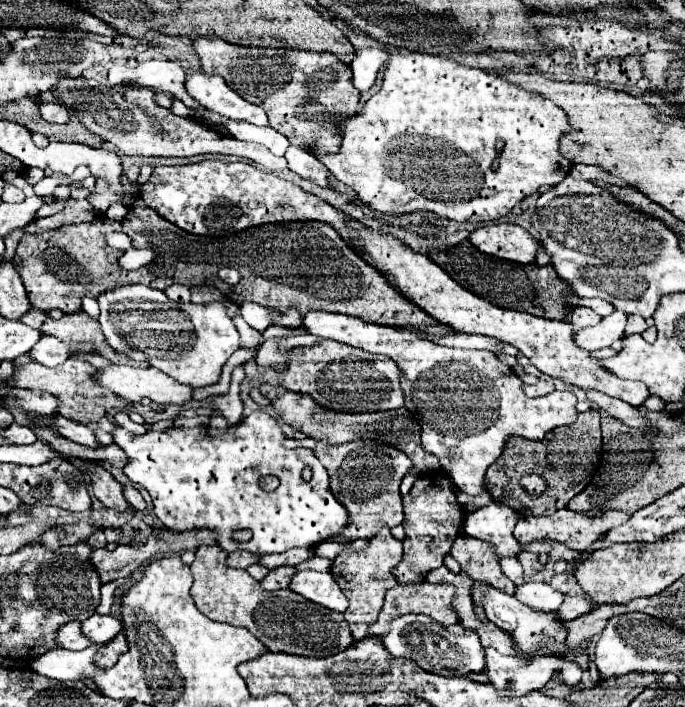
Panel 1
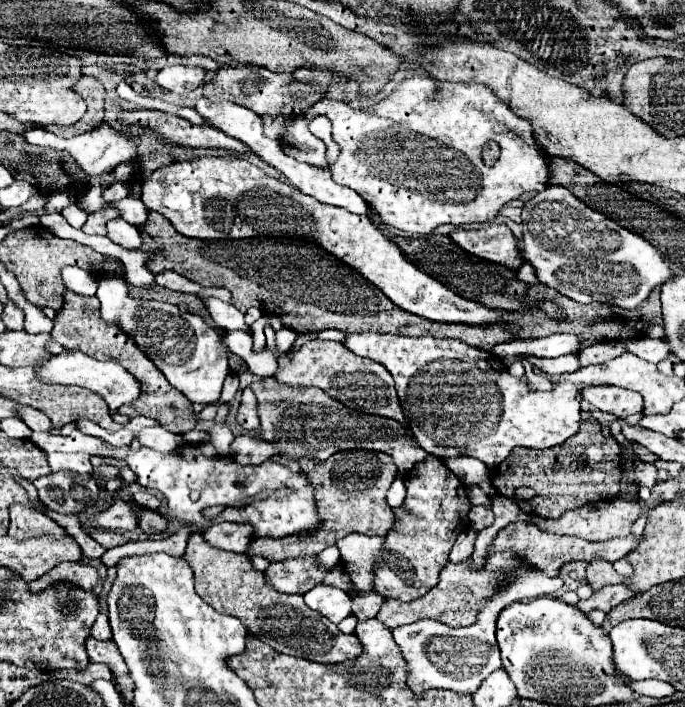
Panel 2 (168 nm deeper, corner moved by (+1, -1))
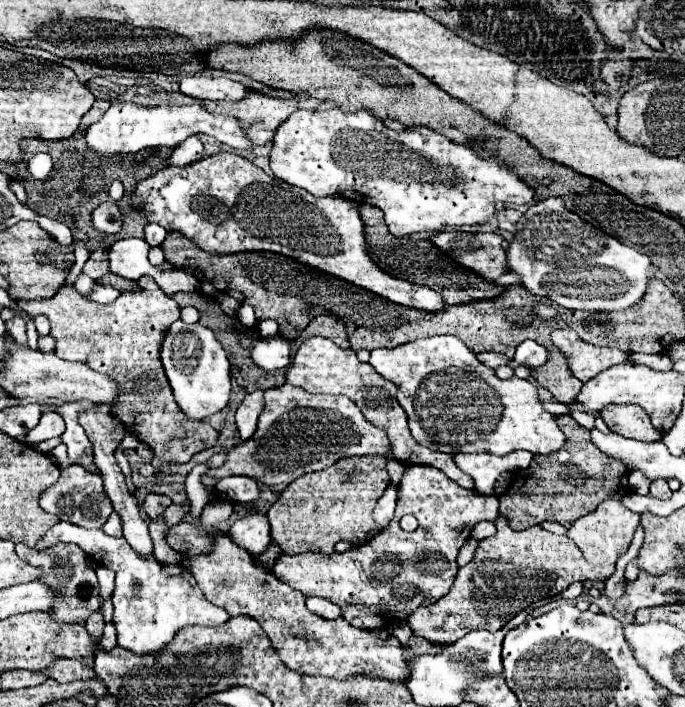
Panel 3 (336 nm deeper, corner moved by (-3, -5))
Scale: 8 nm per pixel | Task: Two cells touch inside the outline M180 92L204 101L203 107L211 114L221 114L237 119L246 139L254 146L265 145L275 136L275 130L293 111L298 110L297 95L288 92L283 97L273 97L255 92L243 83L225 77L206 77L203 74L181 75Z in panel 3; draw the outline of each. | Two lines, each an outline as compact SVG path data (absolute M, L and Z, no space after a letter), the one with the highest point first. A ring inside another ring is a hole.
M203 74L181 75L180 92L201 101L213 102L237 102L252 94L252 90L243 83Z
M253 91L252 94L246 95L244 99L237 102L213 102L204 101L203 107L211 114L221 114L237 119L240 123L241 130L245 133L246 139L254 146L265 145L275 136L275 130L283 121L285 121L293 111L298 110L297 95L288 92L283 97L273 97Z

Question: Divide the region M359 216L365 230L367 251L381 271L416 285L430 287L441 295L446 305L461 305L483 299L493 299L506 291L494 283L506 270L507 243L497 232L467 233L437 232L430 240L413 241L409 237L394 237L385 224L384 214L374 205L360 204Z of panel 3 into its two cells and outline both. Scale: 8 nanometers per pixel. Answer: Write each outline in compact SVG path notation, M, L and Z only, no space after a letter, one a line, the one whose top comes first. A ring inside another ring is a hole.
M360 204L358 213L363 222L369 256L384 273L409 281L409 283L430 287L431 290L441 295L446 305L461 305L483 299L493 299L497 297L497 294L506 291L505 286L486 281L473 271L453 262L446 253L434 247L431 240L413 241L406 236L394 237L386 227L384 214L374 205Z
M437 232L430 238L433 246L446 253L453 262L469 269L486 281L494 282L506 270L507 243L497 232Z

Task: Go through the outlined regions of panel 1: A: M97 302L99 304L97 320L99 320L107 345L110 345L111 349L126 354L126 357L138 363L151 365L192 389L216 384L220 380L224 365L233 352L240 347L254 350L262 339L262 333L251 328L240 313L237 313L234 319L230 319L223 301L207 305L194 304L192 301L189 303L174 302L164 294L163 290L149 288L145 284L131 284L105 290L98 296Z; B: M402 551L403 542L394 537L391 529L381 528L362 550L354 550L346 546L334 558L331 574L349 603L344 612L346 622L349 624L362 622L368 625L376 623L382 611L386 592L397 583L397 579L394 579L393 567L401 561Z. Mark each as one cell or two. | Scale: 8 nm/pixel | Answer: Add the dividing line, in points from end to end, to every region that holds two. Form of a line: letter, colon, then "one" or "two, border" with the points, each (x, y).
A: two, border (233, 319), (232, 323), (239, 335), (241, 346)
B: one

